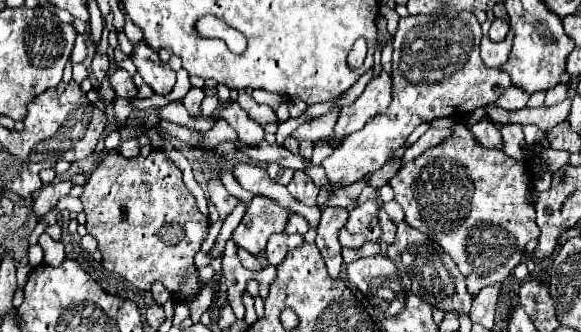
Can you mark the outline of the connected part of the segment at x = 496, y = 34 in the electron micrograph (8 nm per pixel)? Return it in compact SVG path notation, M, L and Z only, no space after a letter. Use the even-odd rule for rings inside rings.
M493 20L493 24L491 24L491 30L489 30L489 38L493 40L493 42L501 42L501 40L505 40L505 36L507 36L507 30L509 30L509 24L505 22L505 20Z

